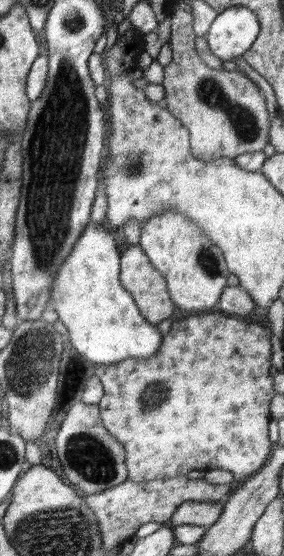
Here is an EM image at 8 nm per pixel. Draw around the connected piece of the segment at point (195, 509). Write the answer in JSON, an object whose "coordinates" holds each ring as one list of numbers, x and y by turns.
{"coordinates":[[184,501,170,517,168,525,174,527,183,524,193,524,207,529,221,515,224,501]]}

